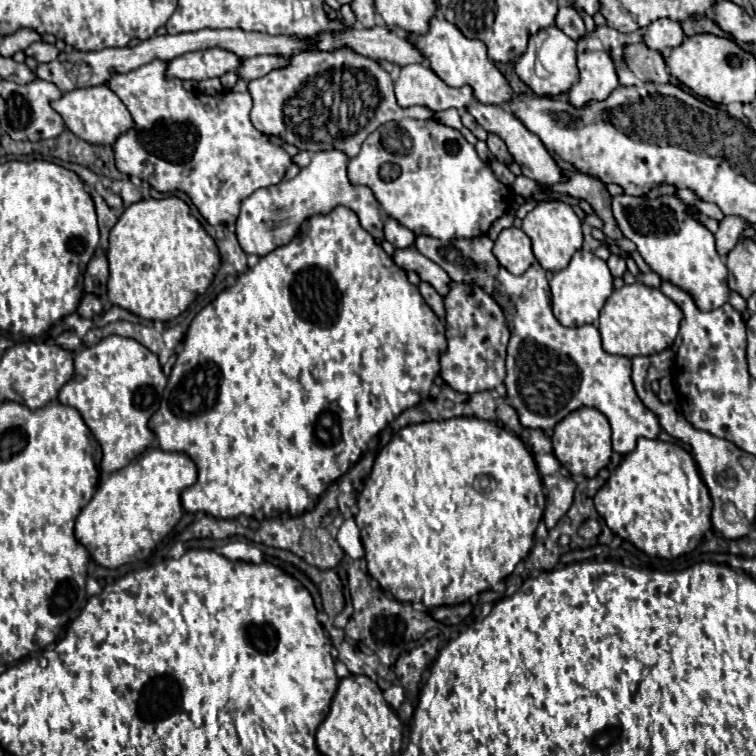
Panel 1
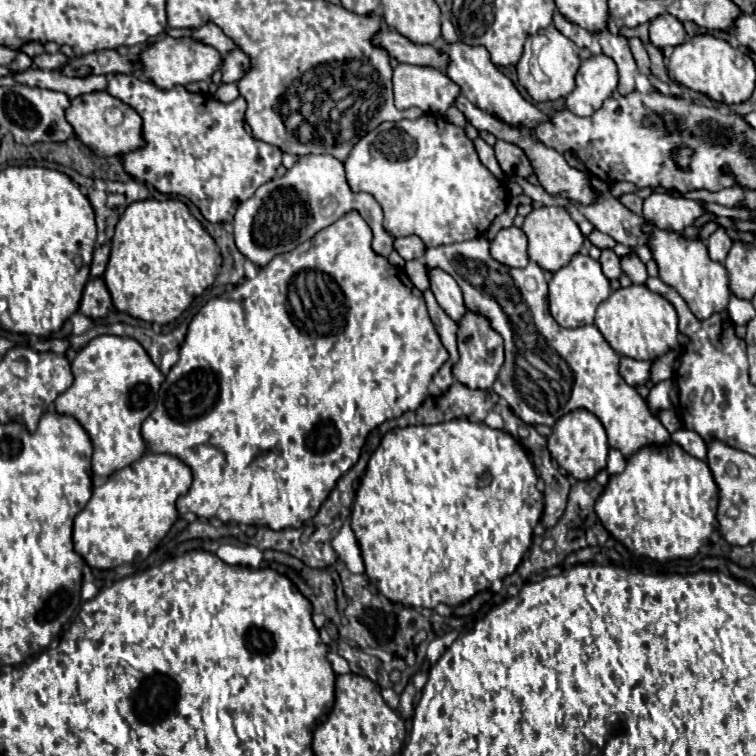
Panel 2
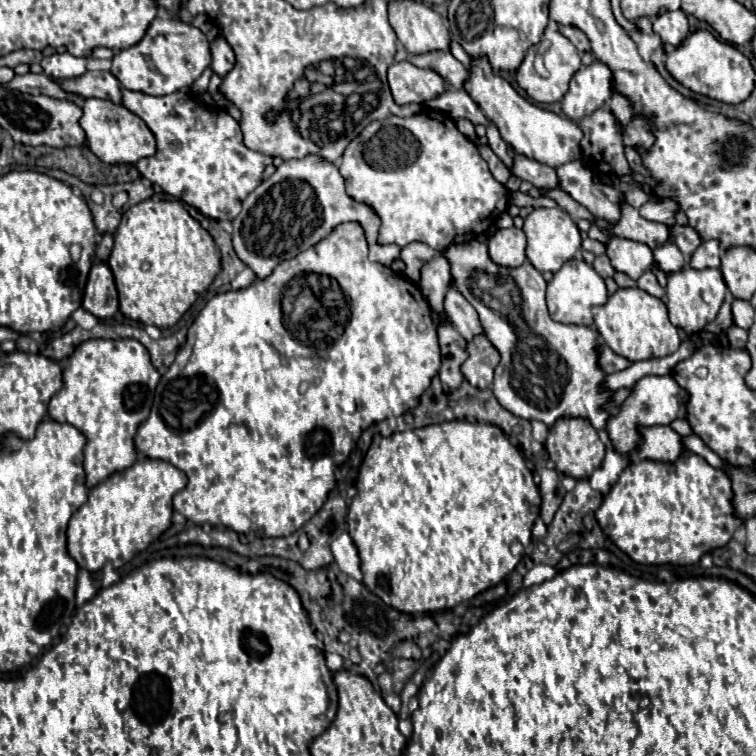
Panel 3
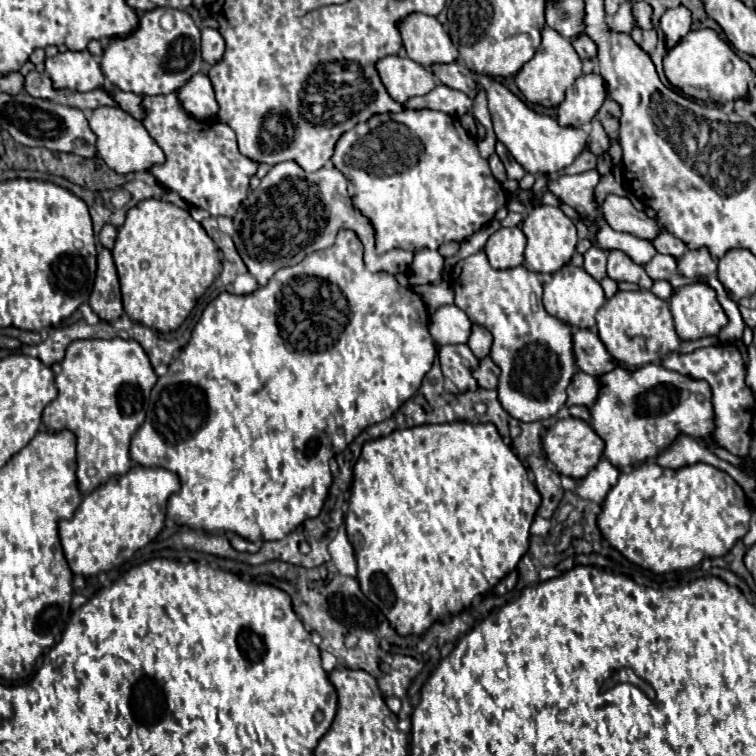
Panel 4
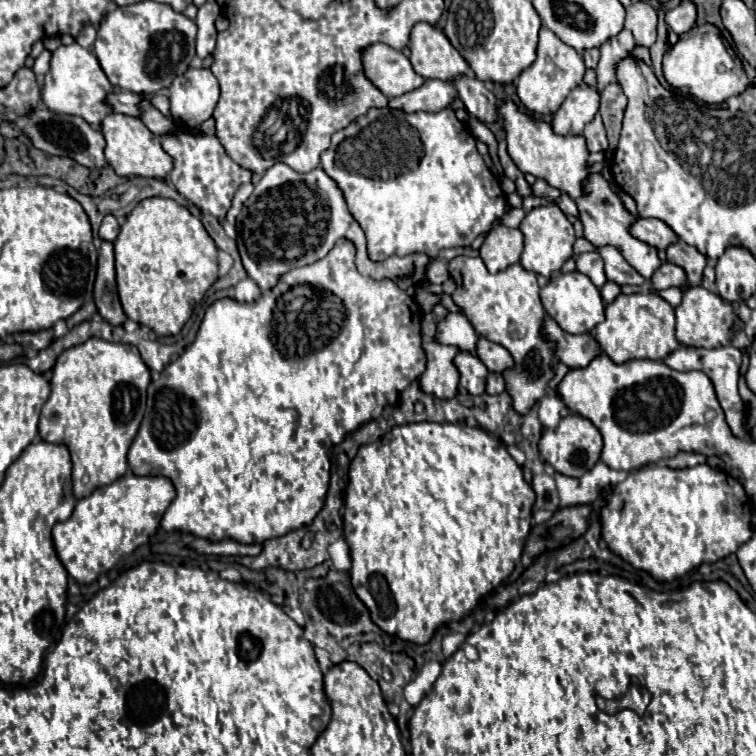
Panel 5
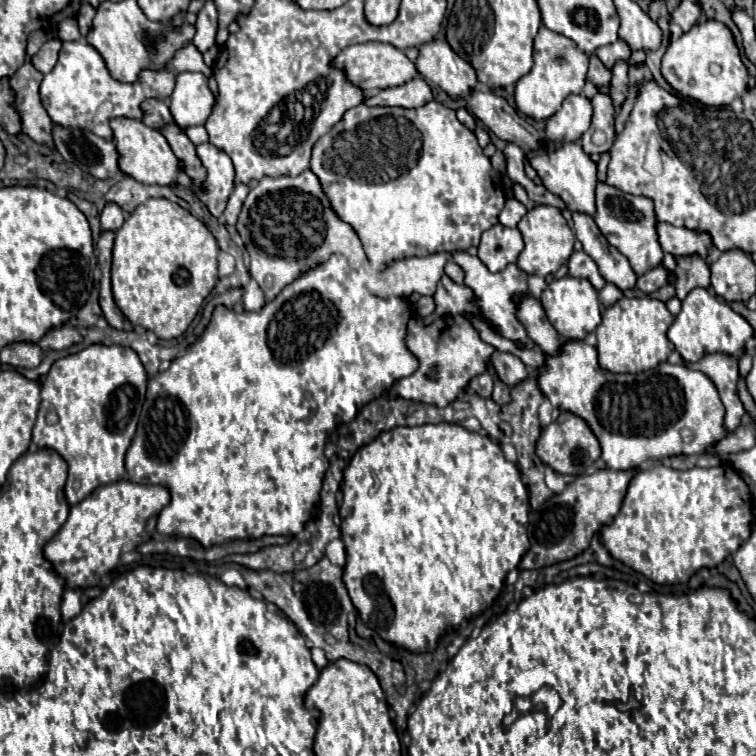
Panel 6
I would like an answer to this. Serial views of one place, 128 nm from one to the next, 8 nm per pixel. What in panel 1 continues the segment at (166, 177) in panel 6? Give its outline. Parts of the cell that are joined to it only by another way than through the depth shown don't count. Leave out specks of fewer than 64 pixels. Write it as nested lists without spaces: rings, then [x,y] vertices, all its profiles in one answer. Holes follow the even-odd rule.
[[[90,86],[90,88],[76,88],[72,92],[64,92],[60,100],[52,102],[52,108],[64,118],[68,130],[72,130],[78,138],[86,140],[94,146],[112,146],[118,136],[126,134],[134,120],[122,100],[108,88],[108,86]]]

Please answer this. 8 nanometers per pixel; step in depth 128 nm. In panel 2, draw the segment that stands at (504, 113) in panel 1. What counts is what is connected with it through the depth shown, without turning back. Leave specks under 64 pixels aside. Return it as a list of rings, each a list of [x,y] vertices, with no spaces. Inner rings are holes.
[[[460,94],[460,96],[454,100],[454,106],[466,116],[466,120],[468,120],[476,130],[486,130],[486,132],[494,134],[498,140],[506,140],[506,142],[512,142],[512,144],[520,144],[520,148],[524,148],[524,152],[528,152],[528,158],[532,160],[532,166],[536,168],[536,176],[538,176],[542,188],[544,188],[548,194],[552,194],[552,196],[562,196],[562,198],[568,198],[568,200],[572,200],[572,202],[580,202],[580,204],[584,204],[584,206],[588,206],[588,204],[592,204],[592,202],[598,200],[598,192],[590,188],[590,176],[588,176],[588,172],[578,170],[578,168],[572,168],[560,152],[556,152],[554,148],[548,148],[548,146],[544,146],[542,142],[534,140],[524,128],[512,128],[512,126],[500,122],[500,120],[494,118],[492,114],[488,114],[488,112],[480,110],[478,106],[474,106],[464,94]]]

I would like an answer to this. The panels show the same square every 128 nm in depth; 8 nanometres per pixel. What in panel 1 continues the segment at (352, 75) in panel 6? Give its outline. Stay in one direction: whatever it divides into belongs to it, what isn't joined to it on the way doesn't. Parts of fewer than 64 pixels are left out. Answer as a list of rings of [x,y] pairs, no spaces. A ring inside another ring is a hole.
[[[408,64],[400,70],[398,80],[394,82],[396,100],[402,108],[408,106],[426,106],[432,112],[448,108],[466,108],[472,102],[472,88],[452,88],[442,82],[432,68],[424,64]]]

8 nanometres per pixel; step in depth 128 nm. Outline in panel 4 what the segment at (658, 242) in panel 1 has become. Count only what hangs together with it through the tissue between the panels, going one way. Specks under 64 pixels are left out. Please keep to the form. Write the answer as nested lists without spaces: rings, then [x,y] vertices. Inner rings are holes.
[[[706,284],[676,288],[670,300],[670,310],[682,340],[718,336],[720,328],[728,324],[728,318],[716,300],[716,292]]]

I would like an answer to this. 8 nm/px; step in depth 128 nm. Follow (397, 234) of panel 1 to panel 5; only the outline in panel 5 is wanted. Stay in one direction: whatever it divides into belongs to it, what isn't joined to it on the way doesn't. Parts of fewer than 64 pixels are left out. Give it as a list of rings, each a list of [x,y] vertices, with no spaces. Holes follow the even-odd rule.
[[[436,258],[436,260],[428,266],[428,280],[430,280],[432,284],[444,284],[448,278],[450,278],[450,274],[448,274],[446,264],[444,264],[440,258]]]

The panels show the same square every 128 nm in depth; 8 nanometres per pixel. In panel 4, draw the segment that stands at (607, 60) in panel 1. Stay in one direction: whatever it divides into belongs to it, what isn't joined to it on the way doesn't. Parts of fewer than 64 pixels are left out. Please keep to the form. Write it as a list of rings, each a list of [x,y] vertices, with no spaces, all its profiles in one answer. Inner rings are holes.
[[[598,74],[580,76],[566,92],[566,100],[558,106],[558,124],[582,128],[600,110],[606,98],[606,84]]]

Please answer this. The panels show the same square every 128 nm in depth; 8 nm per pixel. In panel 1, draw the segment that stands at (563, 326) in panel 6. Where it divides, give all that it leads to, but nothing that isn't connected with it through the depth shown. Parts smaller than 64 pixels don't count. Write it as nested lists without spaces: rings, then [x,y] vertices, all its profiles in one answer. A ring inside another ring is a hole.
[[[578,250],[570,264],[556,272],[550,280],[550,292],[552,292],[552,312],[556,320],[562,326],[584,326],[598,320],[598,314],[612,294],[612,274],[608,272],[608,266],[604,260],[600,260],[596,254]]]

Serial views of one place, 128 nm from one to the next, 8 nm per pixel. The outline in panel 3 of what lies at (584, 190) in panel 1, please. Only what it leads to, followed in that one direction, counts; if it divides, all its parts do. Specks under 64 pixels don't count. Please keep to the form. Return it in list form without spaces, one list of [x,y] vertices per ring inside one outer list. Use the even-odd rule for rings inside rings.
[[[624,204],[622,208],[622,218],[616,226],[610,226],[608,222],[604,220],[596,220],[596,224],[610,232],[610,234],[616,234],[620,238],[628,238],[628,240],[636,240],[636,242],[644,242],[648,244],[652,250],[662,246],[668,238],[670,238],[670,232],[668,232],[668,226],[666,224],[660,224],[660,222],[650,222],[650,220],[644,220],[638,210],[634,210],[630,204]]]

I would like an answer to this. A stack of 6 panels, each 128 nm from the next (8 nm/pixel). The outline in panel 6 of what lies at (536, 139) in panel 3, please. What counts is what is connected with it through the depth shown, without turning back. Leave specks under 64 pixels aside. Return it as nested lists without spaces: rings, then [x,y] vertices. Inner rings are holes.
[[[572,142],[572,144],[554,144],[554,148],[544,146],[544,148],[536,150],[536,152],[528,152],[526,156],[528,156],[528,160],[532,160],[532,166],[536,168],[538,176],[544,182],[544,186],[552,194],[560,196],[568,210],[594,216],[594,212],[596,212],[594,190],[596,190],[598,183],[597,164],[594,164],[588,158],[588,154],[582,150],[580,144],[576,144],[576,142]]]

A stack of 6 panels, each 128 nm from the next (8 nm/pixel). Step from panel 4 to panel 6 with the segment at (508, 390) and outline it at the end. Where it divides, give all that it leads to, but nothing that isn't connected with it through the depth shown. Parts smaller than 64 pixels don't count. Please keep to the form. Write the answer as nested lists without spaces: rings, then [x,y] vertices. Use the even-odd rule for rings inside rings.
[[[456,252],[452,256],[452,260],[456,264],[460,264],[460,268],[464,268],[466,272],[466,278],[464,278],[464,284],[468,288],[474,290],[474,296],[476,296],[476,302],[480,304],[480,310],[484,312],[484,318],[496,328],[496,332],[508,340],[514,340],[514,342],[522,342],[526,348],[532,348],[534,342],[528,338],[528,334],[524,332],[524,328],[520,328],[520,322],[516,320],[516,308],[512,308],[512,292],[528,292],[528,284],[526,284],[526,278],[528,274],[522,272],[516,264],[508,264],[502,272],[490,272],[482,260],[478,256],[470,256],[468,252]]]

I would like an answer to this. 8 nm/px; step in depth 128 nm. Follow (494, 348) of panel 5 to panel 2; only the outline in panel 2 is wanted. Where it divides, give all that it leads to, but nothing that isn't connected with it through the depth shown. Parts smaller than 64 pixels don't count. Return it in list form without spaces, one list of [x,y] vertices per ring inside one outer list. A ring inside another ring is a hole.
[[[436,268],[436,270],[430,270],[430,288],[438,304],[444,308],[444,312],[454,322],[460,322],[460,318],[466,314],[466,306],[456,280],[452,280],[452,276],[448,276],[444,270]]]

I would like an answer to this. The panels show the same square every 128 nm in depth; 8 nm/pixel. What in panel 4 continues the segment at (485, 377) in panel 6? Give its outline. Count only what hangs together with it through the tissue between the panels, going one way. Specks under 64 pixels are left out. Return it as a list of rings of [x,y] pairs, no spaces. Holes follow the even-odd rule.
[[[450,344],[440,348],[440,364],[446,378],[450,378],[460,392],[478,390],[472,372],[478,368],[478,358],[466,344]]]

